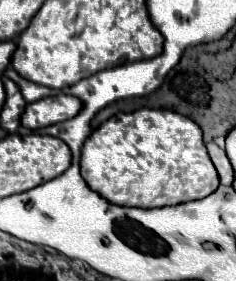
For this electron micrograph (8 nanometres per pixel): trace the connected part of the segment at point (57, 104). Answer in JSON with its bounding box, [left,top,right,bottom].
[21,93,83,129]

